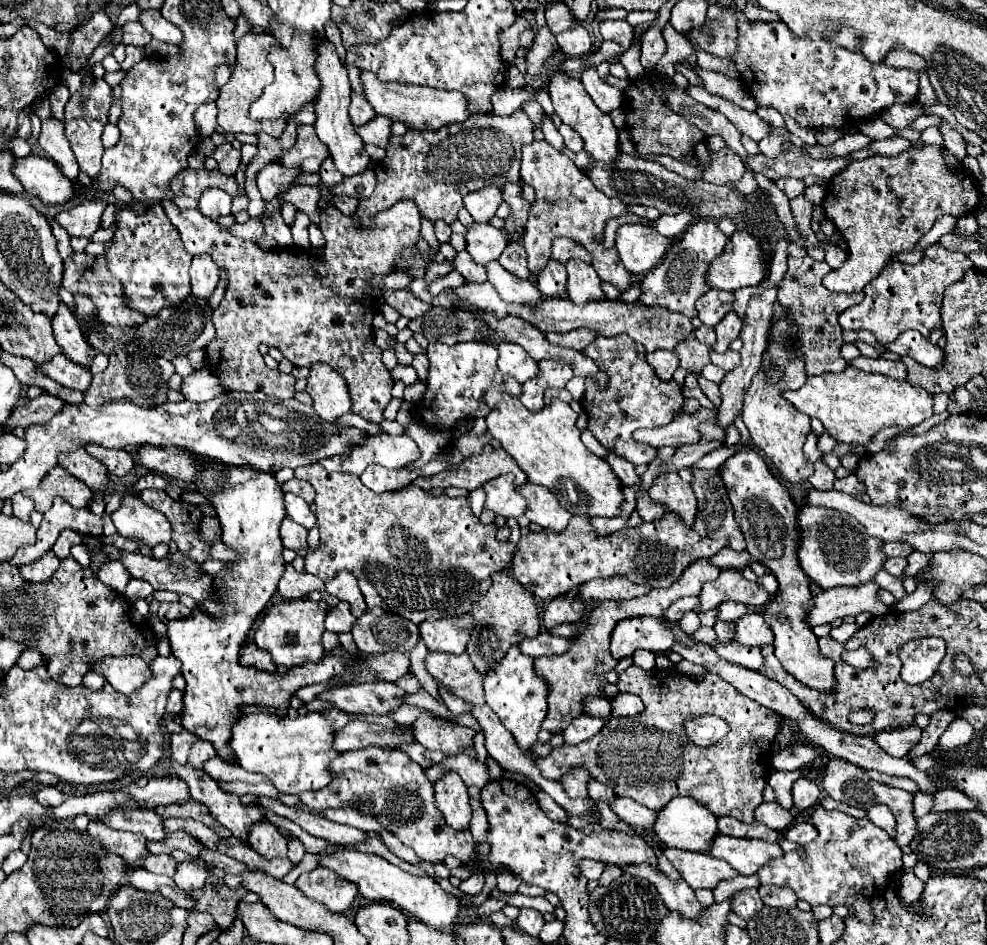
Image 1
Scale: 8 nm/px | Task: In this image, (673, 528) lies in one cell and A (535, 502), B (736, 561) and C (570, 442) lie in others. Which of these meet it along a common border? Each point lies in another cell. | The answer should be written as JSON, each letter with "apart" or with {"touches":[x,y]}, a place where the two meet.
{"A":{"touches":[558,531]},"B":{"touches":[716,552]},"C":{"touches":[582,515]}}

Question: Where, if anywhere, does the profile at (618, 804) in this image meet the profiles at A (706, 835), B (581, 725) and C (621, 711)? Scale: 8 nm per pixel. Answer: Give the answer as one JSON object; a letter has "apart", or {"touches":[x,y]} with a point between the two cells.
{"A":{"touches":[653,820]},"B":"apart","C":"apart"}

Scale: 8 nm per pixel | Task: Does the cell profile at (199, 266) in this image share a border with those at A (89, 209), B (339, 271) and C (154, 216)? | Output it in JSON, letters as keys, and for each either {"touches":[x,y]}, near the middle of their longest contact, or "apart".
{"A":"apart","B":{"touches":[209,257]},"C":{"touches":[189,275]}}

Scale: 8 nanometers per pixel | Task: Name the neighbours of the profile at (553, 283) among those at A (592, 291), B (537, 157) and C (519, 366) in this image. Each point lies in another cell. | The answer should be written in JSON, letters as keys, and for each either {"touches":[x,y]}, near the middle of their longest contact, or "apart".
{"A":{"touches":[567,280]},"B":{"touches":[544,267]},"C":"apart"}

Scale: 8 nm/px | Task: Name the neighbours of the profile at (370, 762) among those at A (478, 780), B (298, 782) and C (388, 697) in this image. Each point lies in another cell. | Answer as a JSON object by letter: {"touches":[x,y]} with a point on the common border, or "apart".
{"A":{"touches":[428,779]},"B":{"touches":[329,780]},"C":"apart"}

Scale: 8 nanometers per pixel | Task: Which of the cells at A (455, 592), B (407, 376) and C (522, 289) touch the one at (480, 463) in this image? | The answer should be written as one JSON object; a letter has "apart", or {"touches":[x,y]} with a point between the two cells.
{"A":{"touches":[419,487]},"B":"apart","C":"apart"}

